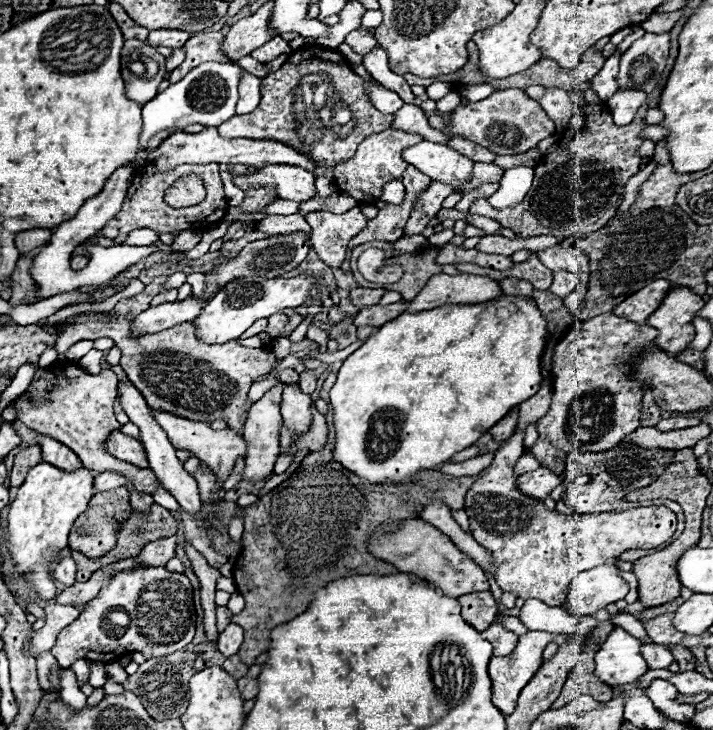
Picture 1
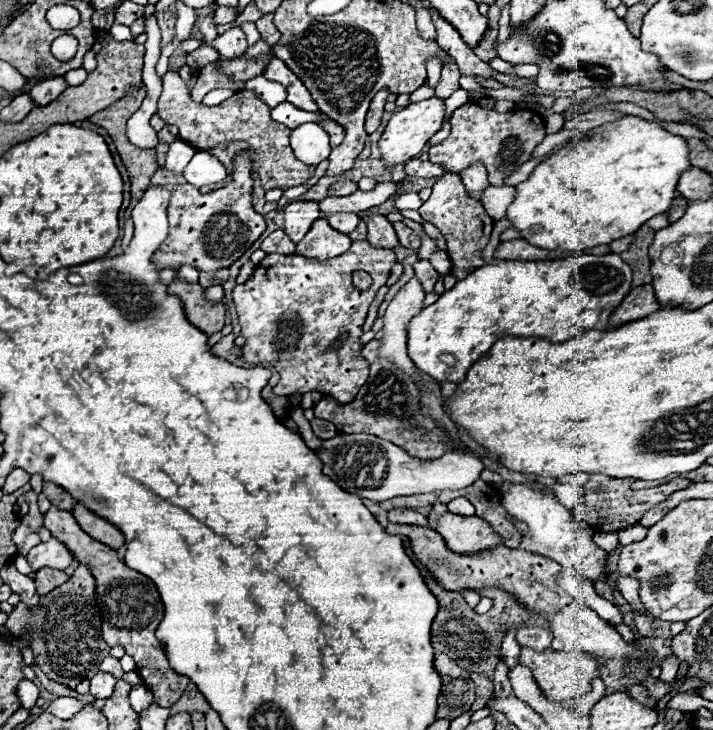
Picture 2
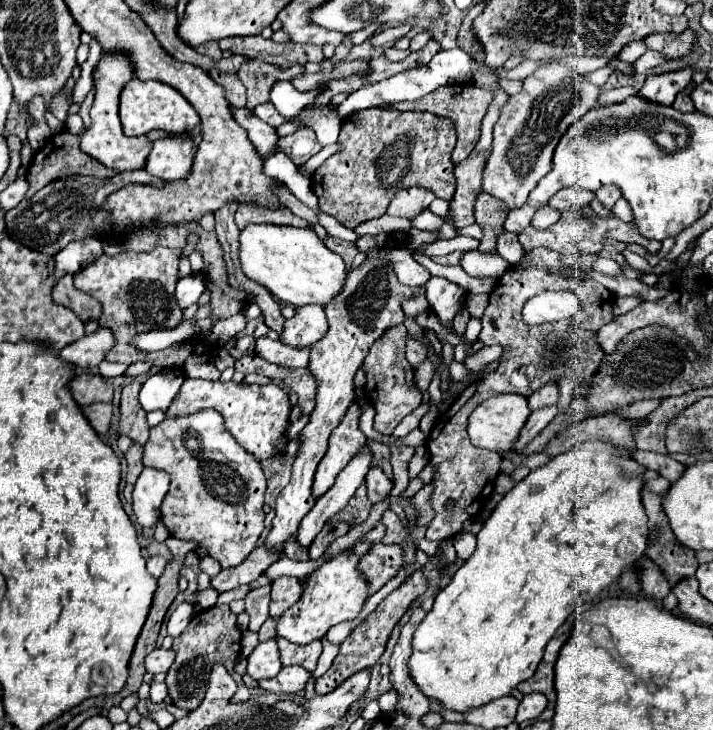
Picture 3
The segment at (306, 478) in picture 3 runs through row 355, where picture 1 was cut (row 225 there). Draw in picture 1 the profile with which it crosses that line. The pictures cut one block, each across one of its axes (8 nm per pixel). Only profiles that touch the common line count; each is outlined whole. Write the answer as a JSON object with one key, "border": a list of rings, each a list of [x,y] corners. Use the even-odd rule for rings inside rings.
{"border":[[[360,206],[344,214],[310,212],[306,220],[312,226],[310,240],[314,252],[322,262],[326,262],[332,268],[342,266],[342,262],[346,260],[348,240],[352,240],[352,236],[356,236],[356,232],[364,230],[368,224],[368,218],[362,214]]]}

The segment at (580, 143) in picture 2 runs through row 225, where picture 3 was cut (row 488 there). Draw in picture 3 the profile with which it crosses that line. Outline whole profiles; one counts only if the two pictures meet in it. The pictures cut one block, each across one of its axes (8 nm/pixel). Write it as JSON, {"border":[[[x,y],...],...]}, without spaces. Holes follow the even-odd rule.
{"border":[[[598,440],[582,442],[582,444],[568,448],[564,454],[558,454],[556,458],[548,460],[544,466],[532,470],[508,494],[504,494],[504,498],[494,508],[492,516],[482,524],[482,530],[478,532],[476,552],[456,570],[450,584],[436,596],[432,610],[426,614],[426,618],[414,632],[414,642],[412,642],[414,652],[412,652],[410,664],[408,664],[410,676],[414,678],[414,682],[420,686],[420,690],[428,698],[438,698],[446,708],[464,712],[468,708],[476,708],[490,700],[510,694],[518,682],[532,678],[538,662],[542,660],[544,648],[550,642],[550,638],[554,636],[554,632],[558,630],[558,626],[562,626],[576,608],[580,608],[584,602],[588,604],[604,588],[614,584],[628,566],[632,566],[636,560],[640,560],[640,556],[644,554],[644,548],[646,548],[646,540],[648,540],[648,516],[646,516],[644,504],[642,504],[642,486],[644,486],[642,474],[646,472],[646,468],[640,466],[632,458],[632,454],[634,454],[634,450],[614,446],[612,442],[598,442]]]}

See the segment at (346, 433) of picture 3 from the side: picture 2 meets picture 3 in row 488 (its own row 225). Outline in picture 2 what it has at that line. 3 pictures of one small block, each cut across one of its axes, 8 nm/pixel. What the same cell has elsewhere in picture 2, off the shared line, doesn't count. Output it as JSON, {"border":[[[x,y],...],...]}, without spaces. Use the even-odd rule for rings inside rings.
{"border":[[[320,218],[312,224],[312,228],[304,236],[304,240],[300,240],[296,244],[294,254],[308,256],[314,260],[328,260],[328,258],[336,258],[336,256],[344,254],[350,248],[350,244],[352,244],[352,240],[346,234],[336,232],[334,228],[328,226],[328,222],[324,218]]]}

